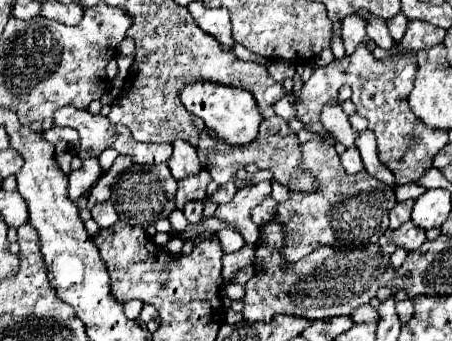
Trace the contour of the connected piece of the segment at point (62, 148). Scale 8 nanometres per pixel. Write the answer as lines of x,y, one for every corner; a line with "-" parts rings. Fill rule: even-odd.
53,126
43,132
43,138
55,146
55,162
61,168
61,172
71,172
71,160
77,154
79,138
73,128
59,128

